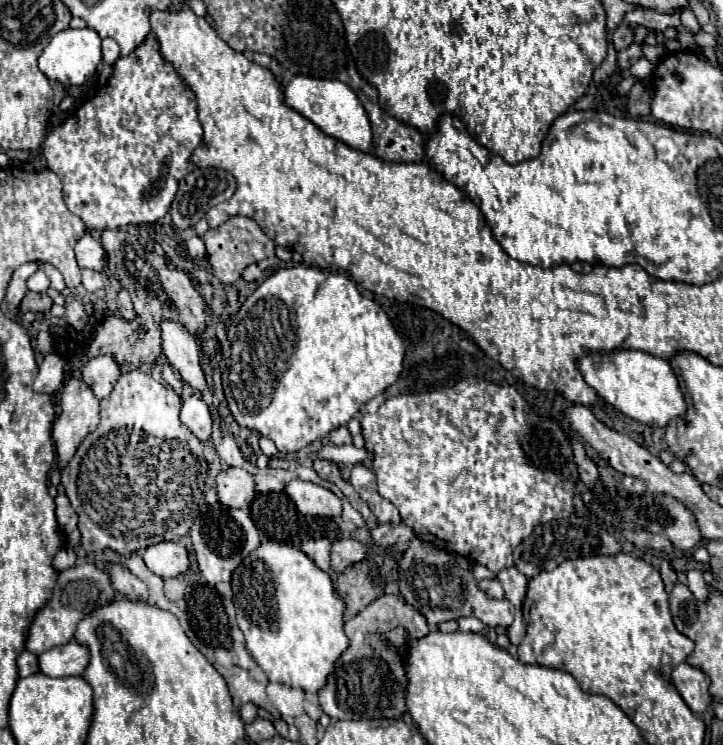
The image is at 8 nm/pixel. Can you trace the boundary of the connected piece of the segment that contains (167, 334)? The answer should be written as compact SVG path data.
M165 320L161 324L161 336L163 336L163 354L167 362L173 366L175 372L179 372L181 380L189 384L195 392L203 392L207 388L205 374L201 370L201 346L189 332L171 320Z

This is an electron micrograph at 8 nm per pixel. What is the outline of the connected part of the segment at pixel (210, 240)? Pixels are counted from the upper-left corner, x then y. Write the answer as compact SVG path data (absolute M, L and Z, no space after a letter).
M235 216L229 222L225 222L219 228L209 228L203 236L203 242L207 246L207 260L213 266L213 274L223 282L223 284L233 284L241 278L243 270L249 264L261 262L263 258L275 256L275 244L273 240L269 240L263 230L251 220L251 218L243 218L243 216Z

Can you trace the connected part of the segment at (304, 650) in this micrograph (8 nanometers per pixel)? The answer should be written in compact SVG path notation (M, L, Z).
M263 542L235 570L231 588L233 588L233 604L237 610L237 624L245 634L247 650L253 656L253 660L263 668L269 682L317 694L327 684L327 676L333 672L335 662L349 646L349 638L345 636L343 630L345 604L343 598L335 592L329 574L315 568L309 556L305 556L301 550L289 544Z

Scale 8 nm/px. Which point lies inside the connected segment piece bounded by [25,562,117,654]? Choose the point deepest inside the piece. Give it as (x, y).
(84, 588)

